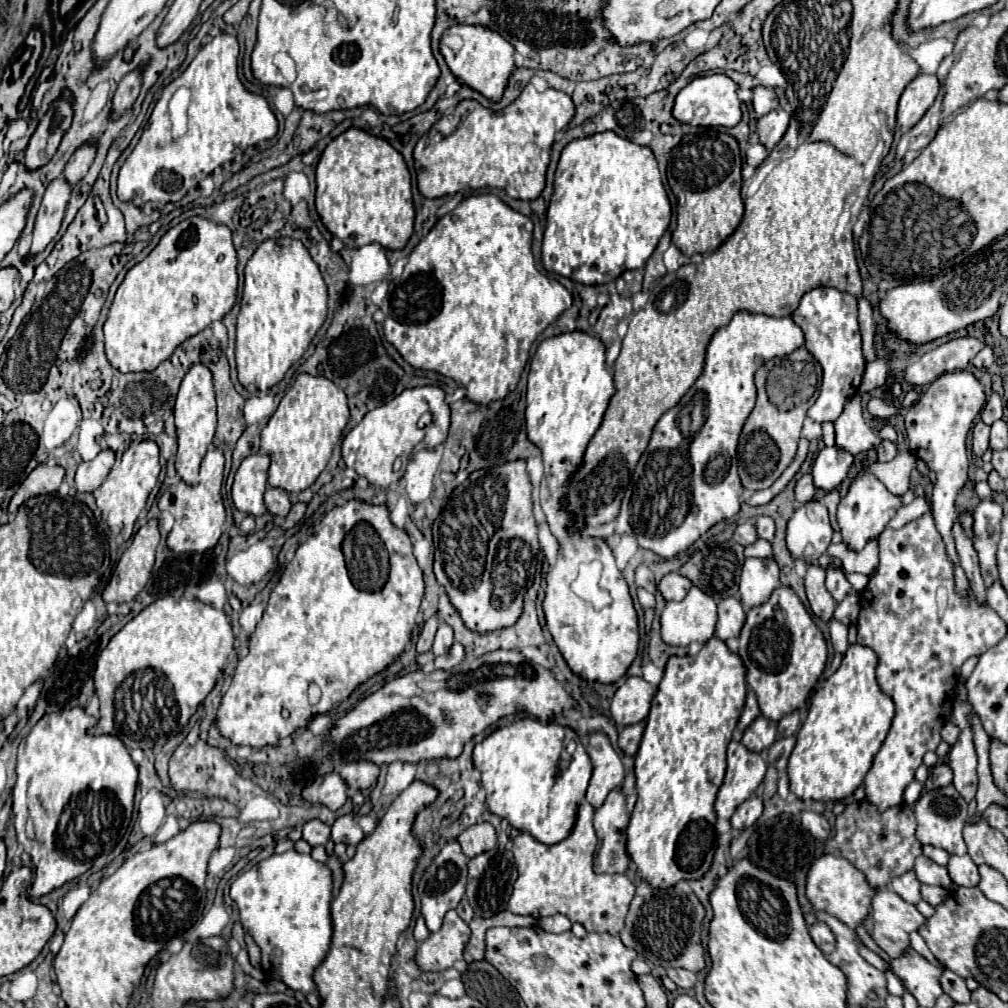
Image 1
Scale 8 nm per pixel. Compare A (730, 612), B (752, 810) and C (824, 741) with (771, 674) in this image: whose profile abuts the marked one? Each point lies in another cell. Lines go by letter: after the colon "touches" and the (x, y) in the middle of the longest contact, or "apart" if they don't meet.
A: touches (743, 623)
B: apart
C: touches (810, 696)

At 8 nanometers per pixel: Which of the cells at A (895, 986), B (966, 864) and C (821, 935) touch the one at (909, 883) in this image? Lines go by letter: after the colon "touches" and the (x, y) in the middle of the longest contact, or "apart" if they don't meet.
A: apart
B: apart
C: apart

